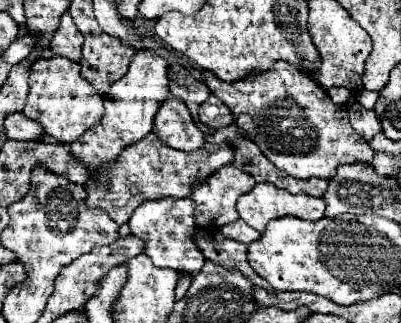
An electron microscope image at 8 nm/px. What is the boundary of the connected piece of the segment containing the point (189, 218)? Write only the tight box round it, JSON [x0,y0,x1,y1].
[130,199,204,273]

